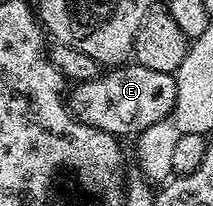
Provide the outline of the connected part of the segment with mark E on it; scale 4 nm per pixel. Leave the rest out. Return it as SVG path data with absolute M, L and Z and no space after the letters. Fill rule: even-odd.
M133 61L106 70L96 79L76 84L68 92L67 102L79 122L118 137L136 137L143 129L151 129L155 121L163 121L163 117L173 112L176 93L177 80L173 75L147 69Z

